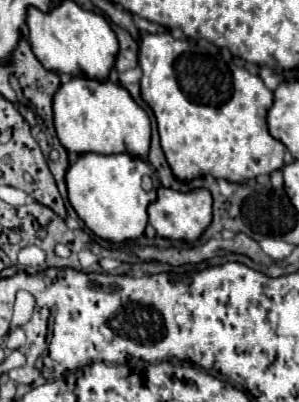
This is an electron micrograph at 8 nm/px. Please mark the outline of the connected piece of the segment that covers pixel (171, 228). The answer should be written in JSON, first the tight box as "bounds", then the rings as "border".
{"bounds":[149,187,211,241],"border":[[[159,187],[157,199],[149,205],[149,223],[165,239],[195,241],[199,239],[203,229],[211,223],[211,193],[207,189],[193,189],[183,193],[183,191]]]}

